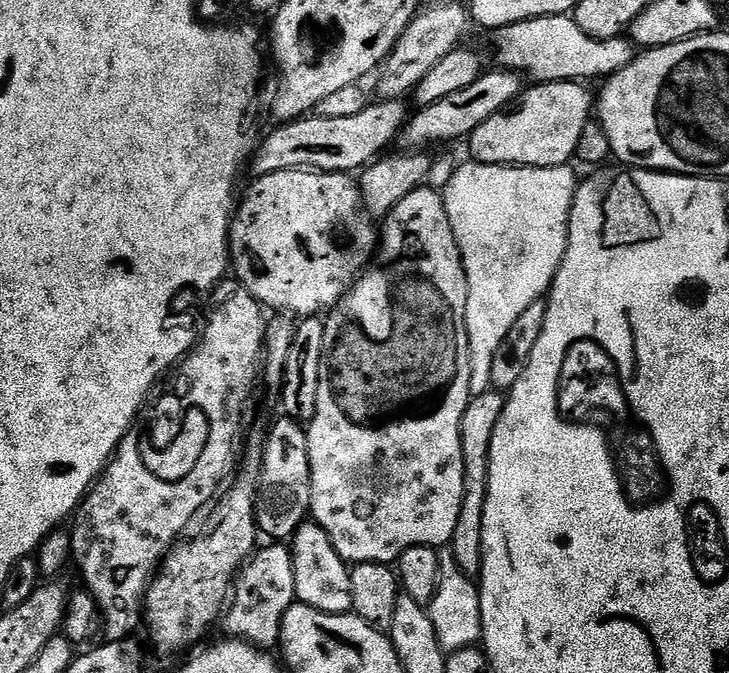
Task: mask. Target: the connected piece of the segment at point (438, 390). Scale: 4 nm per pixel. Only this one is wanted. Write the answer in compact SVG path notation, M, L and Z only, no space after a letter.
M425 186L414 190L410 194L406 194L406 198L402 198L402 202L398 202L398 206L394 206L394 210L390 210L387 216L383 217L382 231L378 236L378 259L352 285L352 289L340 299L340 303L327 313L326 319L324 320L324 329L326 330L326 338L324 339L324 365L320 371L320 381L318 382L318 410L314 410L314 418L306 426L308 449L310 450L310 486L312 487L312 511L310 516L318 526L322 526L322 530L326 530L326 534L330 538L334 550L338 550L340 557L349 565L391 565L393 562L399 560L400 555L408 548L426 546L427 548L439 550L451 545L454 526L458 526L458 514L462 514L462 498L464 497L464 463L462 462L462 434L460 433L462 430L462 414L466 414L466 406L473 397L472 391L470 390L470 346L468 345L468 331L466 330L467 297L468 275L464 269L464 259L460 253L460 247L454 238L454 230L450 226L450 218L446 214L443 195L437 189L435 192L432 186Z

